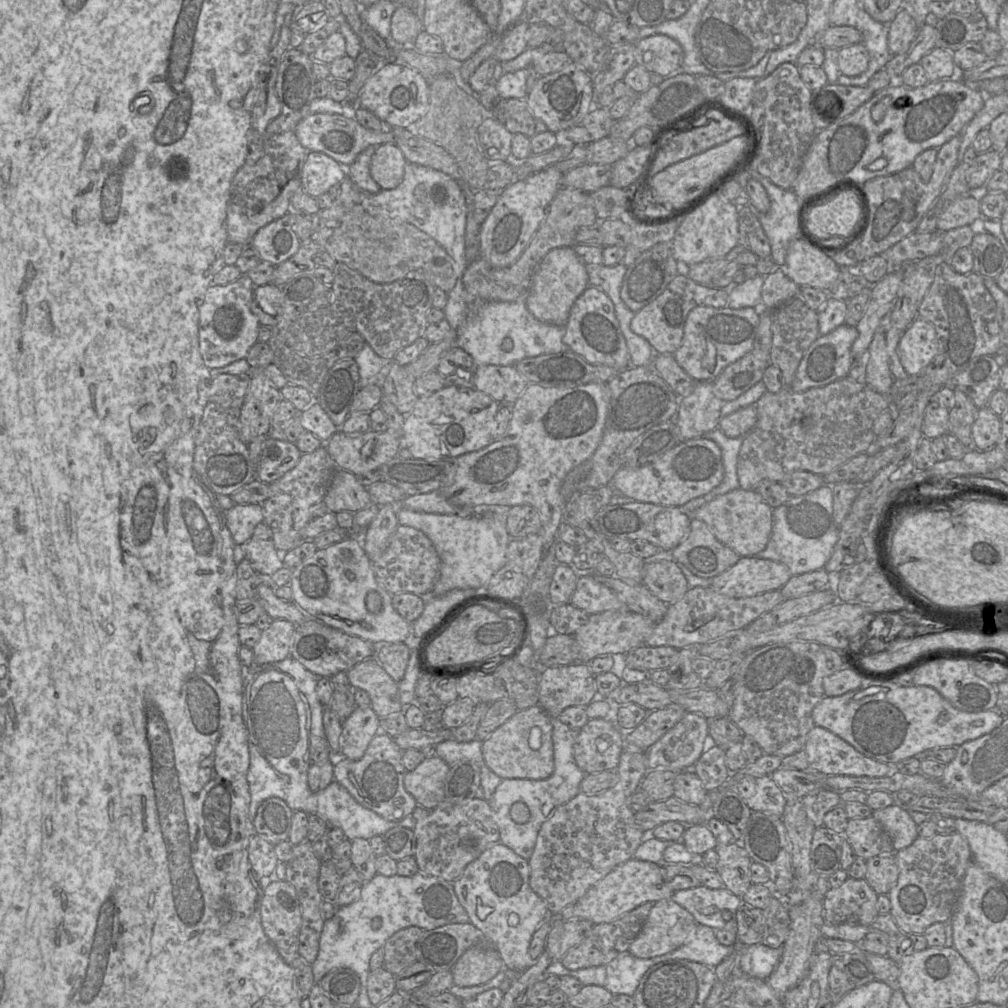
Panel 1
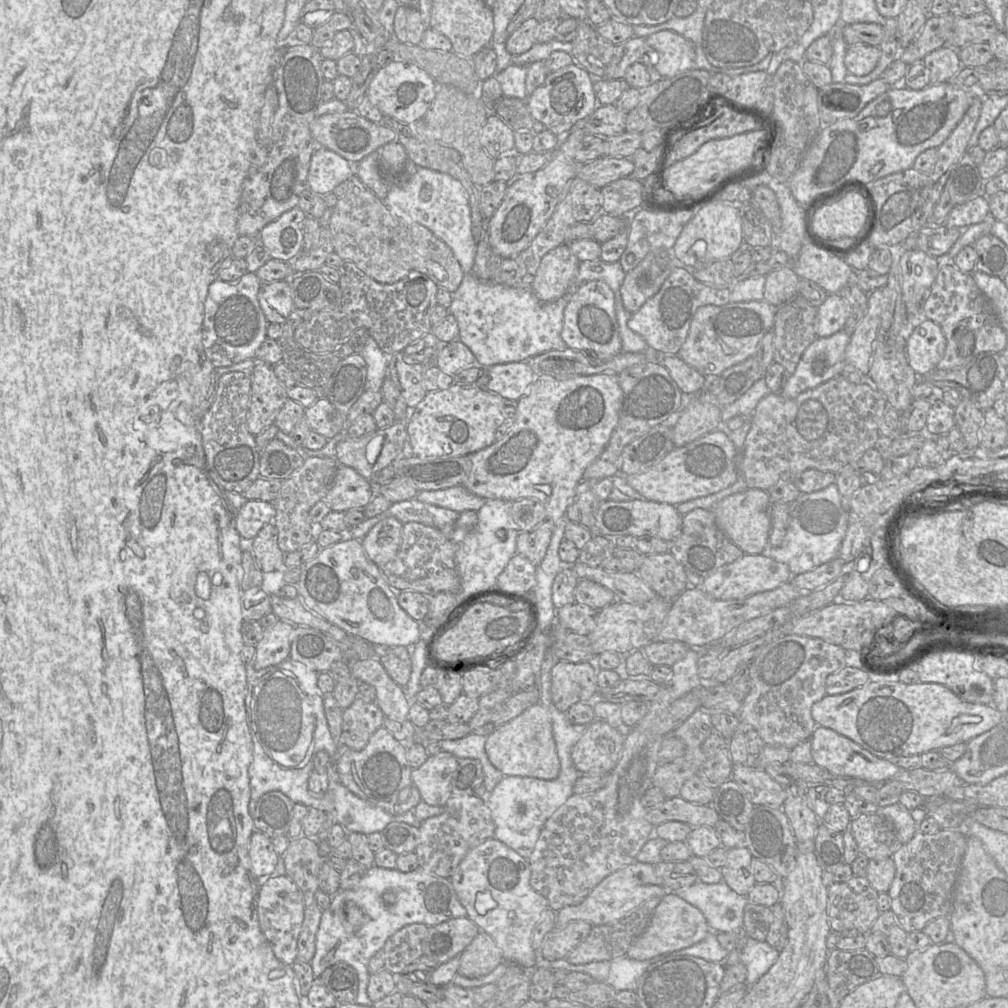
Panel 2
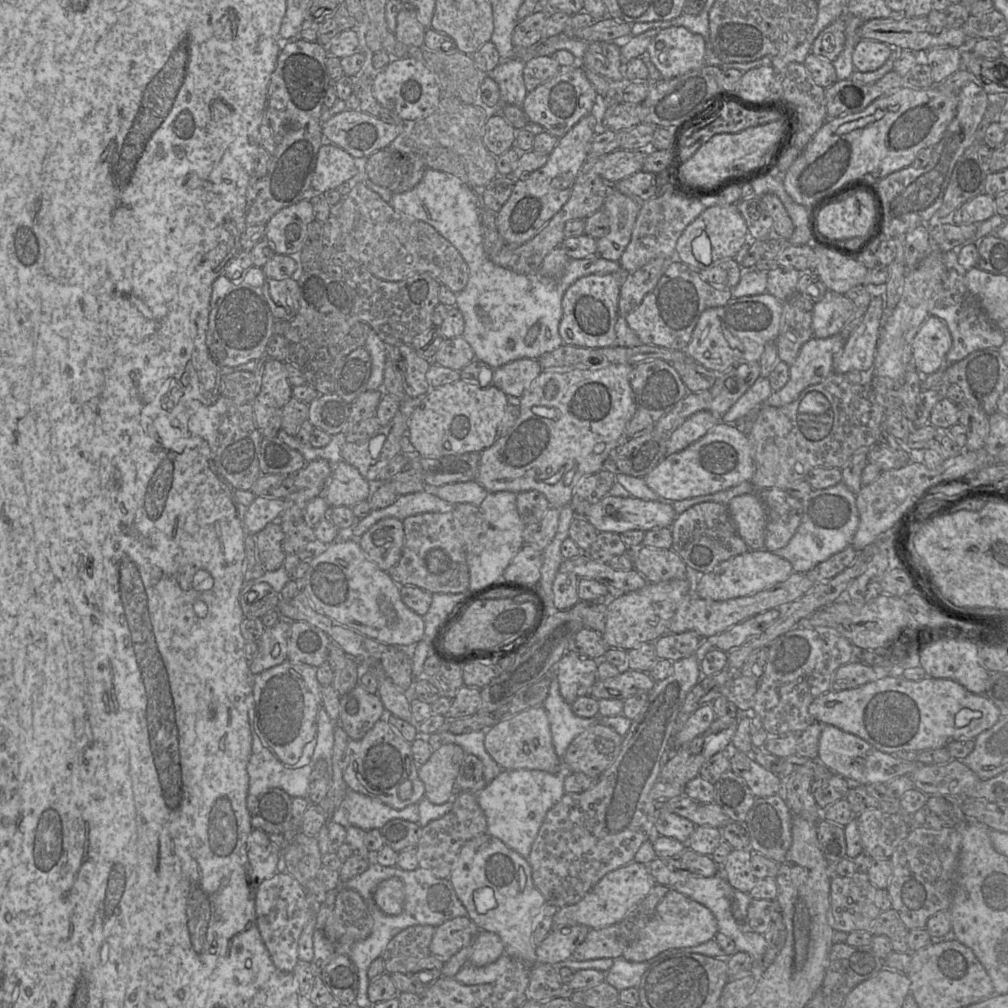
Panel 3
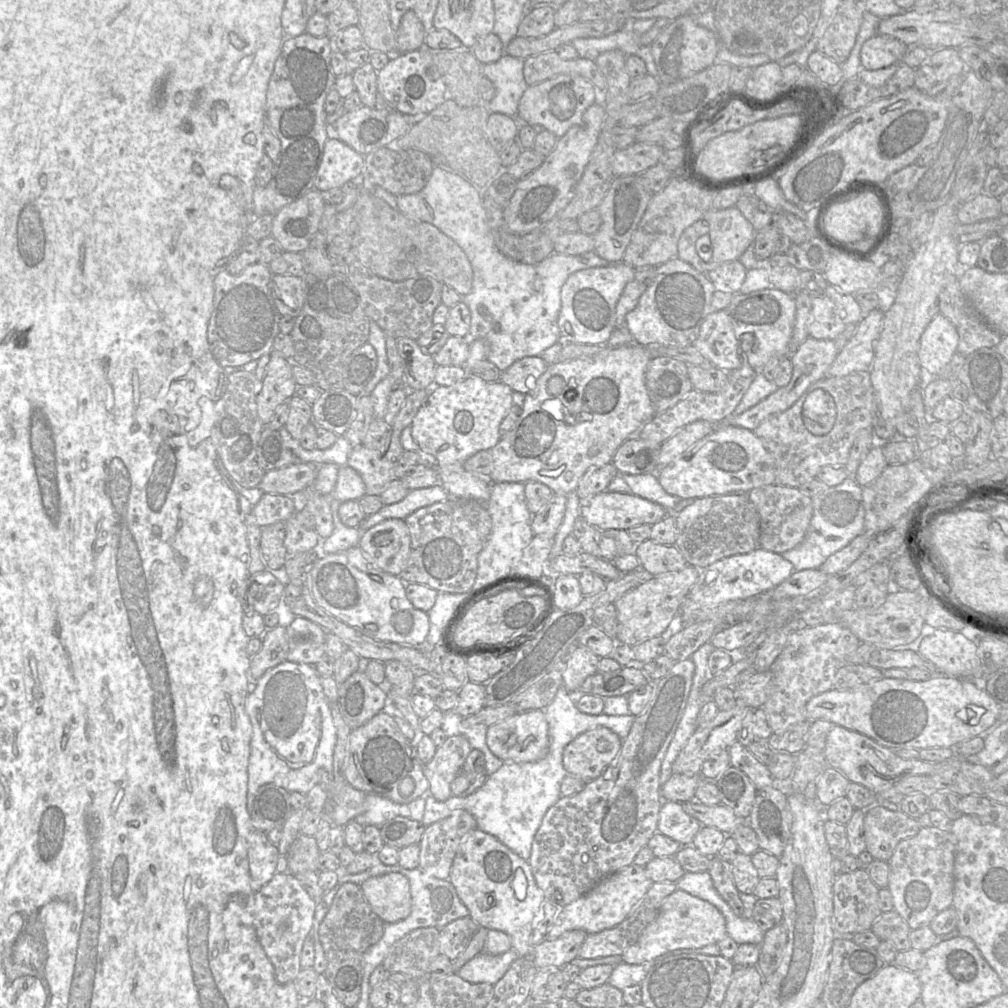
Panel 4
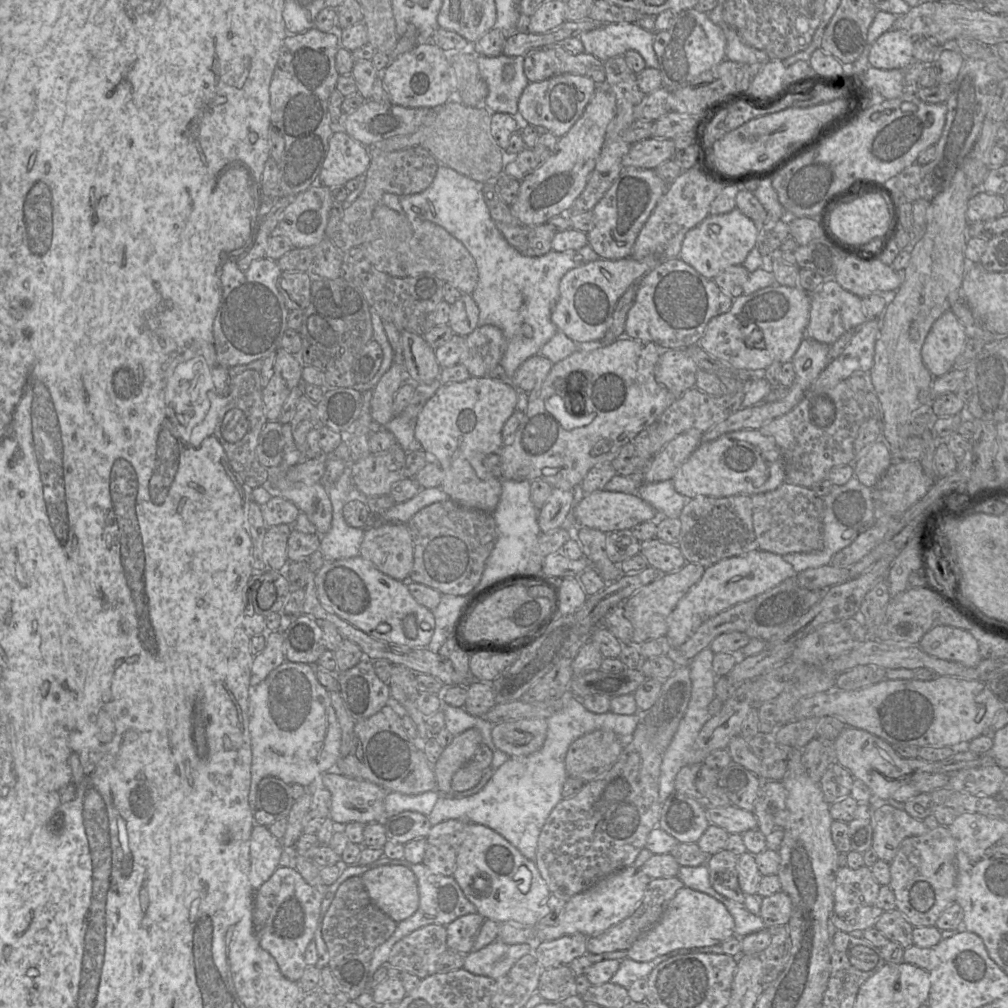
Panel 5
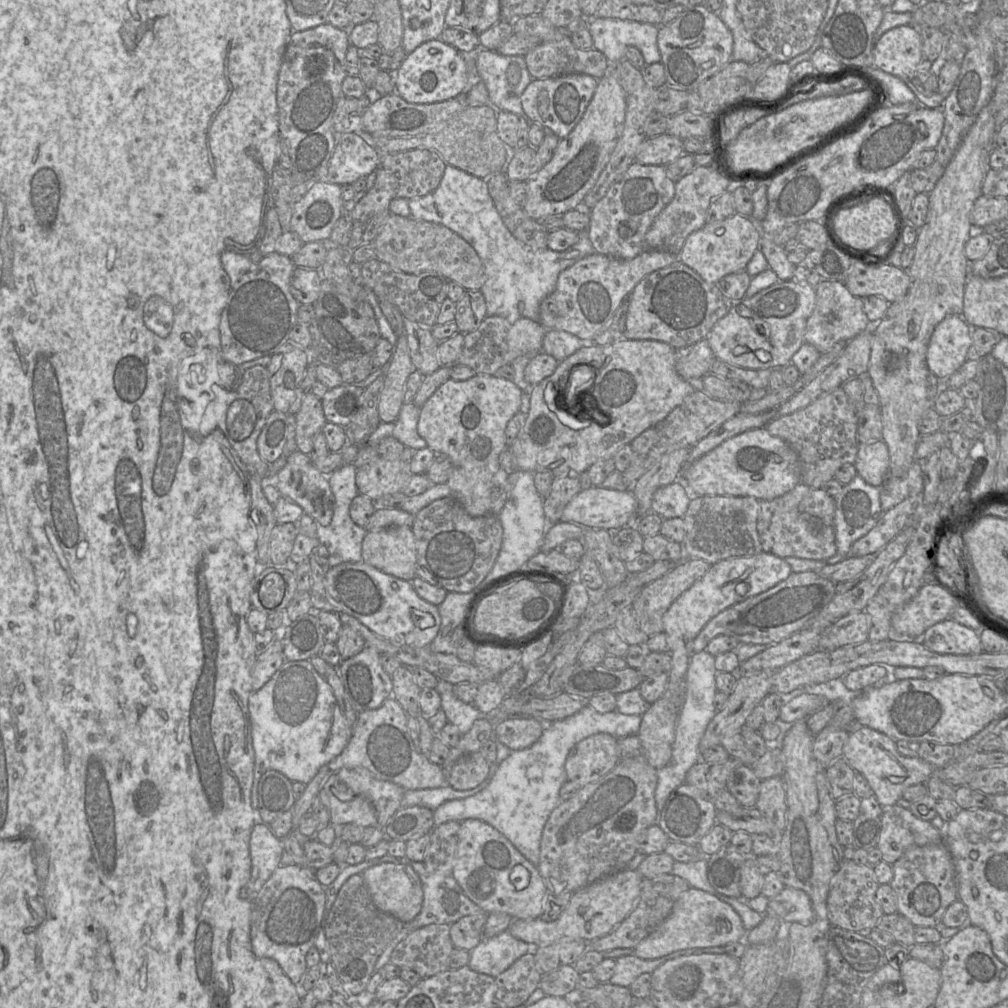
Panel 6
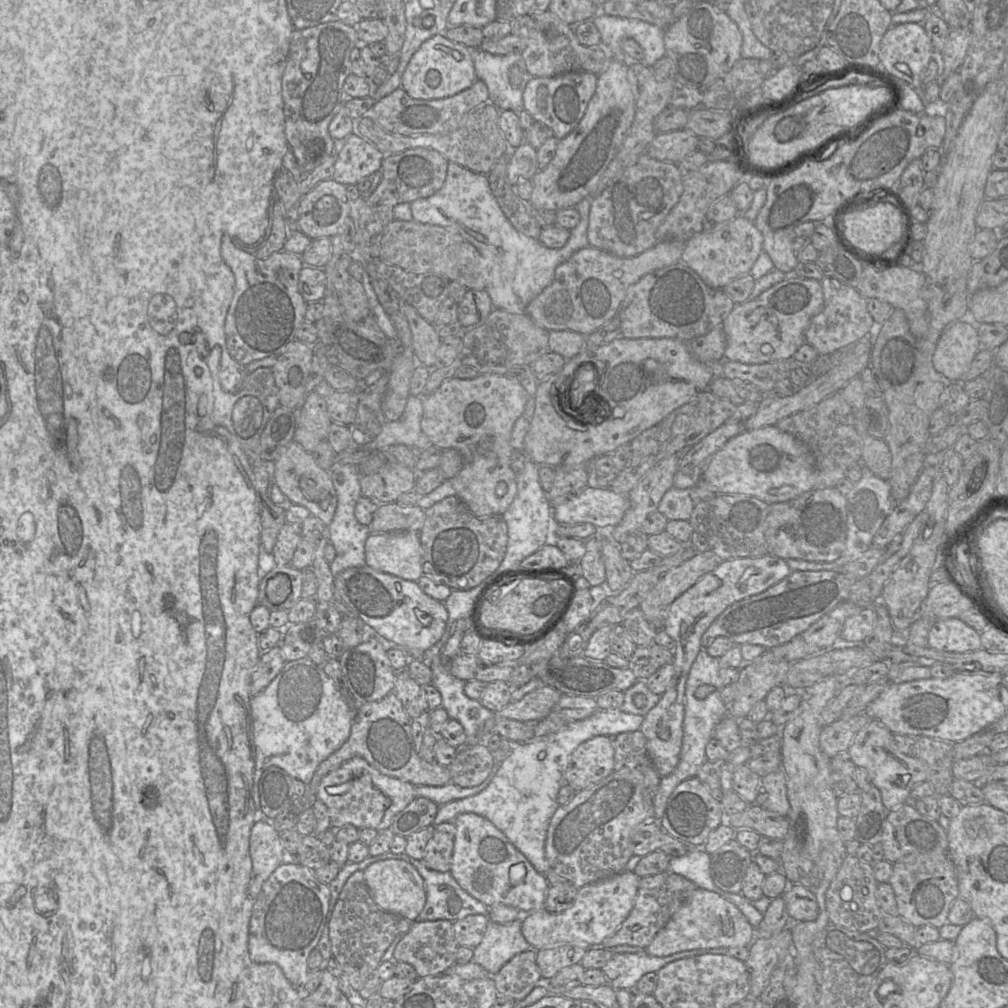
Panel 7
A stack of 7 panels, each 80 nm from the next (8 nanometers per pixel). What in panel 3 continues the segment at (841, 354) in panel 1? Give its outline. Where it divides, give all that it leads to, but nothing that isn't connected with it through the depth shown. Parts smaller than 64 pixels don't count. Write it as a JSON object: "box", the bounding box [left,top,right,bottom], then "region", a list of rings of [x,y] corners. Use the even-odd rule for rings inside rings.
{"box":[761,334,845,406],"region":[[[840,334],[824,339],[812,337],[808,340],[790,366],[790,377],[786,385],[773,391],[761,406],[787,405],[795,401],[808,386],[824,381],[834,372],[834,359],[845,341]]]}

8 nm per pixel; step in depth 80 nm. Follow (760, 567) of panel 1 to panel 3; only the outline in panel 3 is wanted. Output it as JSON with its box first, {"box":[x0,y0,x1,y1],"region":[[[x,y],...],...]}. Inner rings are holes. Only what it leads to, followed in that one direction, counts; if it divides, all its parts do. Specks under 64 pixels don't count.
{"box":[692,548,793,601],"region":[[[765,548],[749,550],[744,554],[721,562],[708,573],[700,574],[692,593],[702,599],[713,601],[745,597],[768,590],[776,584],[784,582],[793,572],[791,563],[774,552],[767,551]]]}

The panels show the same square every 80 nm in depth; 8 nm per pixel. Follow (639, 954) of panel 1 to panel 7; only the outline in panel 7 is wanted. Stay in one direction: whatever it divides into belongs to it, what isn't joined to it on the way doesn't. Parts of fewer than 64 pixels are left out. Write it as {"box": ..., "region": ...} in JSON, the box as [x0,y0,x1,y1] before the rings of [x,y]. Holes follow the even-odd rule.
{"box":[645,887,755,957],"region":[[[698,887],[655,935],[645,952],[665,957],[692,949],[748,947],[754,939],[755,928],[737,906],[715,892]]]}

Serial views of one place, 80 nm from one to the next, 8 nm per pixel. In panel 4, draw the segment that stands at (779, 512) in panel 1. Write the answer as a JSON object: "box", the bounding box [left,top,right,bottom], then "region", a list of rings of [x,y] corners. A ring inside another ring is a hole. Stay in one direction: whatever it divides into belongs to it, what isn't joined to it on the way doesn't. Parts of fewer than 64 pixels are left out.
{"box":[781,477,864,571],"region":[[[848,477],[840,485],[829,487],[825,492],[810,498],[813,515],[803,542],[781,554],[785,560],[793,564],[794,571],[819,569],[828,557],[864,532],[862,487],[854,478]]]}

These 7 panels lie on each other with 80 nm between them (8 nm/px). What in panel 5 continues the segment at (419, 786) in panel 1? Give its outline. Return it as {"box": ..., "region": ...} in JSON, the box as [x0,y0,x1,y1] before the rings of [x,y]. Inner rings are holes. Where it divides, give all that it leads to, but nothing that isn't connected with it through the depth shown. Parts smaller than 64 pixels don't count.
{"box":[433,728,482,795],"region":[[[470,728],[454,737],[433,765],[437,791],[442,795],[453,793],[451,789],[453,775],[472,760],[481,744],[482,738],[477,728]]]}

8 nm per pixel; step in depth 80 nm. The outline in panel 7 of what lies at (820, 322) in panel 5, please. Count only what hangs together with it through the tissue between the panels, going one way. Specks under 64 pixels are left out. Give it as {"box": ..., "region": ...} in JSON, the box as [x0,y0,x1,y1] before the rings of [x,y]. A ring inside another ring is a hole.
{"box":[806,277,877,355],"region":[[[823,277],[820,282],[824,303],[806,329],[806,343],[813,346],[819,355],[827,355],[871,336],[877,325],[867,309],[867,299],[856,288],[837,279]]]}

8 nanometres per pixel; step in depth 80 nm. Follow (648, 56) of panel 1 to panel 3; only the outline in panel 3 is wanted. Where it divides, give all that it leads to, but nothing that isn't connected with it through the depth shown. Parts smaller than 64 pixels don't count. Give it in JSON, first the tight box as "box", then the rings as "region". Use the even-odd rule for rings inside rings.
{"box":[647,26,707,79],"region":[[[683,26],[662,29],[647,50],[663,79],[671,79],[706,64],[707,42]]]}

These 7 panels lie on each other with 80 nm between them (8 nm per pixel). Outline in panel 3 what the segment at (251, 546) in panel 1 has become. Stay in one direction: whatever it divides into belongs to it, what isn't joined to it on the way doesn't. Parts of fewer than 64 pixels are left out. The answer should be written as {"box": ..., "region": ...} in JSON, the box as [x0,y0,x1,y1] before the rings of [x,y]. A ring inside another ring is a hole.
{"box":[256,521,286,571],"region":[[[279,521],[268,523],[256,534],[260,561],[266,571],[276,571],[283,566],[286,553],[282,548],[284,533]]]}

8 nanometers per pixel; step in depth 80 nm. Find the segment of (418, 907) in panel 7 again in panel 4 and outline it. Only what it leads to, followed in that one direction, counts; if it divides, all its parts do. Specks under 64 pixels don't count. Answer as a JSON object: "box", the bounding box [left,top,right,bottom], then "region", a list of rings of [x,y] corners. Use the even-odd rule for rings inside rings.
{"box":[361,874,410,923],"region":[[[403,874],[371,877],[362,883],[361,888],[372,909],[385,923],[399,922],[410,915],[410,884]]]}

